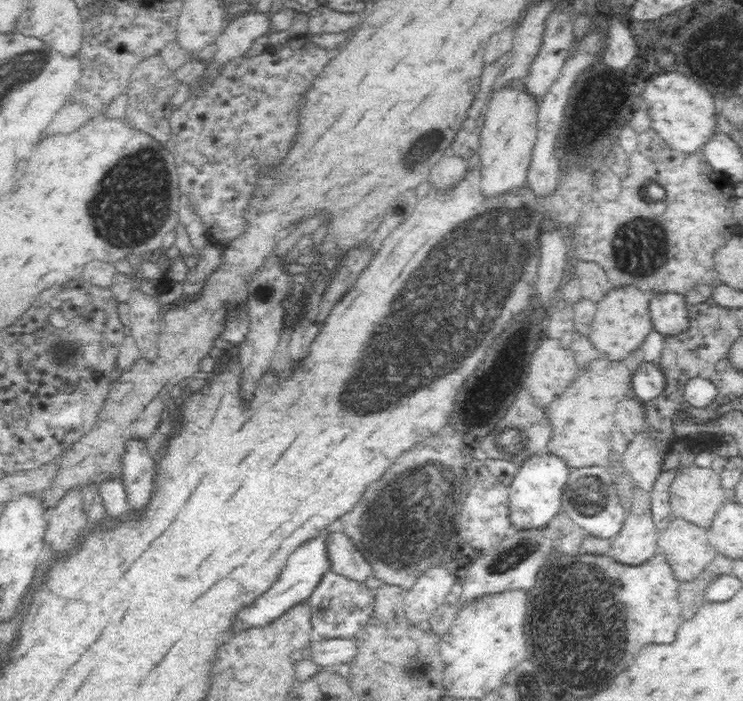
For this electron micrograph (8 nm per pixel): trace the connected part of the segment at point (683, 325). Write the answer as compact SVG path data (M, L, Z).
M666 292L652 298L654 330L665 337L682 334L690 328L689 305L685 295Z

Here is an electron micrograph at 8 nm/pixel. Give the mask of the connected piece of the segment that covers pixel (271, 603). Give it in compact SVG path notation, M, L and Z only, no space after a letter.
M324 532L318 538L314 538L312 542L308 542L308 546L302 546L300 550L296 550L296 554L292 554L292 558L288 558L288 564L286 564L284 572L280 574L278 582L266 592L266 596L260 596L256 600L256 606L252 610L246 610L240 616L240 622L264 624L264 622L270 622L273 618L279 617L285 610L288 610L288 607L309 599L316 591L322 577L334 567L328 556L328 540L330 540L330 532Z

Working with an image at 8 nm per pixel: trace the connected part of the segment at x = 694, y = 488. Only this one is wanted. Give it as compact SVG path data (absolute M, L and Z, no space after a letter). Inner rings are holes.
M690 466L674 480L672 506L678 518L696 522L702 528L712 526L712 514L720 510L726 494L720 482L720 474L712 468Z

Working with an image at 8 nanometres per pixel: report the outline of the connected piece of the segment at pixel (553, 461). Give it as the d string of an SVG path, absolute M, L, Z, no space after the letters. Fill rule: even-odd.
M546 452L546 454L534 454L526 460L518 460L518 472L512 480L512 484L507 486L509 491L510 514L512 522L516 528L536 528L536 525L542 525L544 522L550 522L551 518L562 510L562 502L565 486L570 474L570 468L566 460L558 454Z

